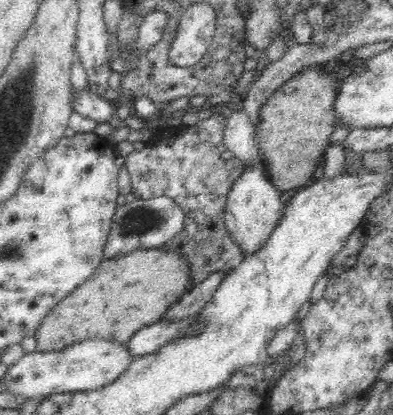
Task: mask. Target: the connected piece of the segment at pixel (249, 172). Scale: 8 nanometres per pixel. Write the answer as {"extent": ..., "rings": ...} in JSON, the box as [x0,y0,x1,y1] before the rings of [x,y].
{"extent":[224,161,284,256],"rings":[[[259,161],[257,165],[244,164],[241,175],[231,183],[225,199],[224,218],[230,237],[240,245],[245,256],[255,253],[267,241],[284,211],[280,190],[270,182],[264,162]]]}

